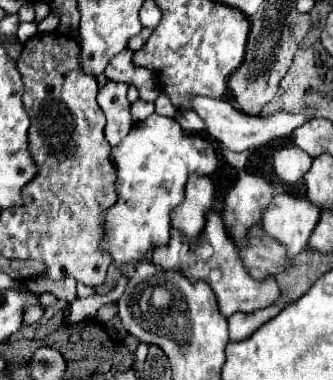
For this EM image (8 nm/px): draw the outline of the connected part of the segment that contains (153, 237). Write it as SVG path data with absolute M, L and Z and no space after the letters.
M160 114L136 122L120 146L112 148L110 162L116 170L114 188L118 200L102 214L100 252L108 254L118 270L126 264L146 260L152 248L170 240L170 212L184 202L190 174L212 176L220 164L218 154L208 140L184 132L174 118Z

